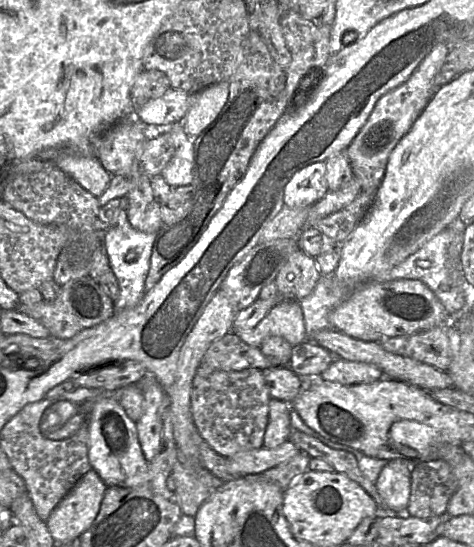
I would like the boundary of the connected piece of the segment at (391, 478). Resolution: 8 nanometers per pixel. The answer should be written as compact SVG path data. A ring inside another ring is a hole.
M389 460L374 483L384 505L398 517L408 516L413 465L413 462L407 460Z

